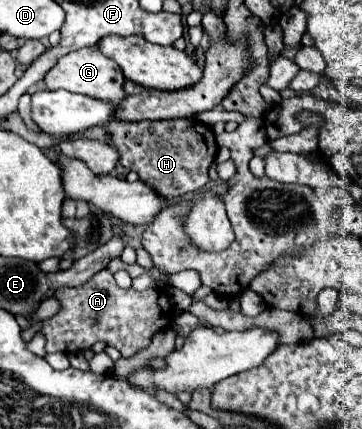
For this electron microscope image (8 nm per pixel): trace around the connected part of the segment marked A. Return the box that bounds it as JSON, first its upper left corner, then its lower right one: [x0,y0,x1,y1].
[40,271,172,357]

